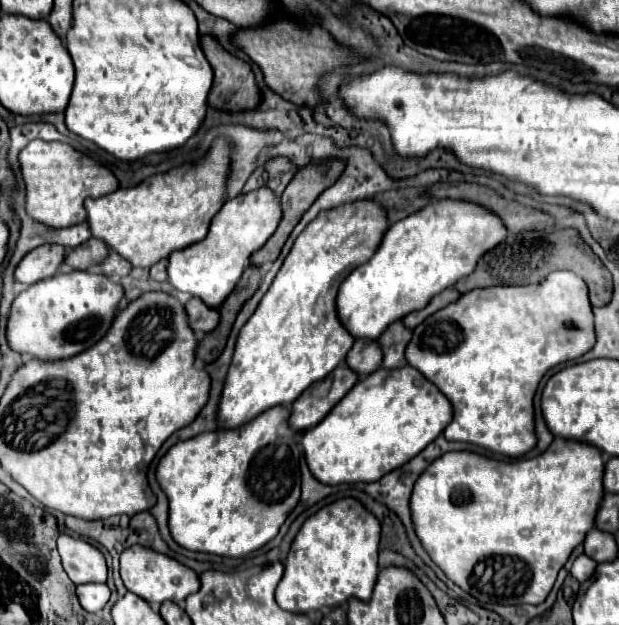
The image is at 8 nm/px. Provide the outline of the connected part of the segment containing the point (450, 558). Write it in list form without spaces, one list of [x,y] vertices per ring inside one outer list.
[[[555,438],[543,454],[539,454],[535,458],[519,460],[519,462],[499,462],[499,460],[493,460],[493,458],[487,458],[481,454],[473,454],[473,452],[443,454],[443,458],[437,458],[435,462],[431,462],[431,466],[427,466],[427,470],[419,476],[419,482],[415,482],[415,490],[411,494],[411,520],[415,522],[415,534],[421,542],[421,546],[425,548],[425,552],[429,554],[429,558],[443,570],[443,574],[453,584],[457,584],[461,590],[465,590],[479,602],[485,602],[485,604],[489,604],[489,602],[491,604],[541,604],[541,602],[545,602],[547,594],[551,592],[559,570],[565,566],[565,562],[569,560],[575,546],[579,546],[583,542],[585,534],[593,528],[597,506],[599,506],[601,498],[603,498],[601,452],[595,450],[593,446],[579,444],[575,440]]]

